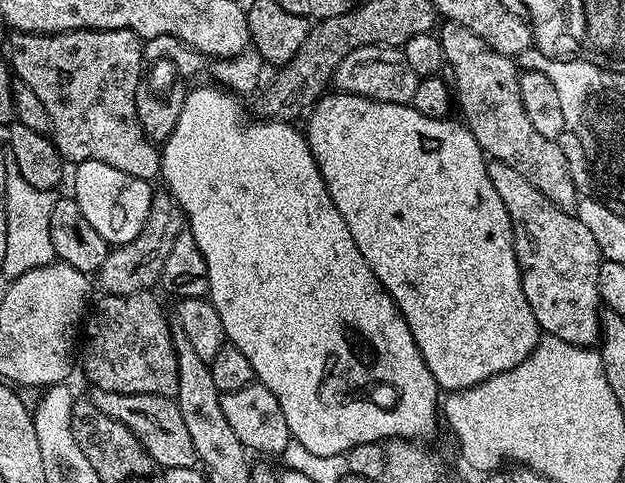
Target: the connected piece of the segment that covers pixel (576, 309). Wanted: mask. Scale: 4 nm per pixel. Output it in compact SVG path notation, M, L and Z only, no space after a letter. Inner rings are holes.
M491 159L487 172L509 213L525 301L529 301L529 309L533 309L533 317L537 317L540 332L561 337L561 341L569 341L569 345L594 348L601 339L597 273L604 258L593 233L581 225L578 214L553 205L553 201L529 185L517 169Z

